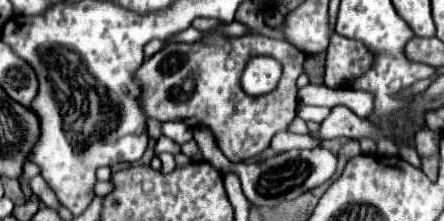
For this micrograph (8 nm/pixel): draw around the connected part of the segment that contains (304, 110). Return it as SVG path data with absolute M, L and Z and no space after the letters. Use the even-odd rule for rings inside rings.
M298 105L298 117L302 117L304 121L314 121L314 123L322 123L324 117L330 113L328 107L310 107L310 105Z

